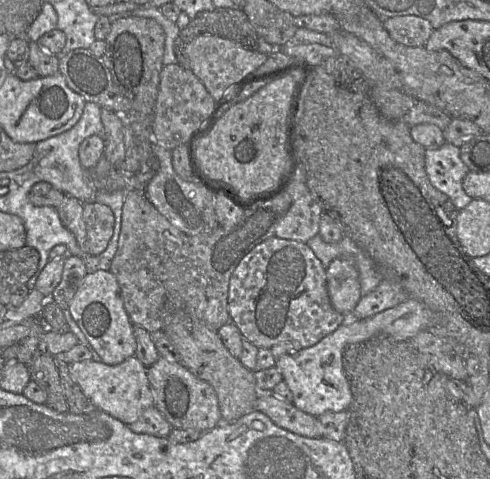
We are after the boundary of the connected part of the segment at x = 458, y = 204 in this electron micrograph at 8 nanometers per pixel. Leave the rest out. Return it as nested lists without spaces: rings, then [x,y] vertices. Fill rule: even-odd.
[[[444,143],[437,149],[425,150],[425,167],[432,186],[447,195],[458,211],[463,210],[471,201],[462,181],[470,172],[460,158],[459,147]]]

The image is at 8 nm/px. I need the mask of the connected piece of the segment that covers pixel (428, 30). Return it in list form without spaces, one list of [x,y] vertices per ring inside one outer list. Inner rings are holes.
[[[417,16],[391,17],[382,22],[393,40],[409,47],[424,46],[434,30],[427,20]]]

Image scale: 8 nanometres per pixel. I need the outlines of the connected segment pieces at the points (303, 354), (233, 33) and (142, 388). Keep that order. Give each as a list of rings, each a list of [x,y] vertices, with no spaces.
[[[413,297],[367,319],[357,320],[354,315],[347,316],[346,321],[334,332],[315,345],[276,359],[274,367],[281,372],[283,381],[288,385],[293,395],[292,403],[299,410],[312,416],[345,411],[351,406],[352,392],[343,367],[343,352],[349,345],[377,336],[389,336],[394,340],[410,340],[419,332],[434,329],[440,324],[440,315]]]
[[[215,8],[198,12],[182,30],[174,42],[177,64],[187,68],[186,46],[197,36],[210,34],[227,38],[243,48],[258,51],[259,36],[250,24],[242,8]]]
[[[135,356],[118,365],[108,365],[102,361],[84,360],[69,364],[69,371],[90,401],[104,412],[131,424],[142,413],[154,405],[154,392],[147,376],[147,367]]]

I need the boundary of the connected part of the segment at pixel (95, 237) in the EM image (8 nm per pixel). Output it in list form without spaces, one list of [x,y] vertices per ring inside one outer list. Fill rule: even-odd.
[[[90,202],[83,207],[83,219],[87,232],[86,253],[99,255],[107,248],[113,235],[113,212],[104,204]]]

